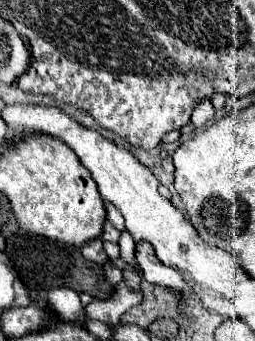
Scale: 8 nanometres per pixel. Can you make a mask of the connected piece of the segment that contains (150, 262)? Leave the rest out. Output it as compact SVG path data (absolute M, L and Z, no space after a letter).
M146 241L136 243L136 261L138 261L146 281L150 281L154 285L170 287L170 289L178 291L182 295L182 299L186 299L192 293L192 289L186 283L182 283L182 277L178 271L162 265L162 261L158 261L154 247L150 243L146 243Z

